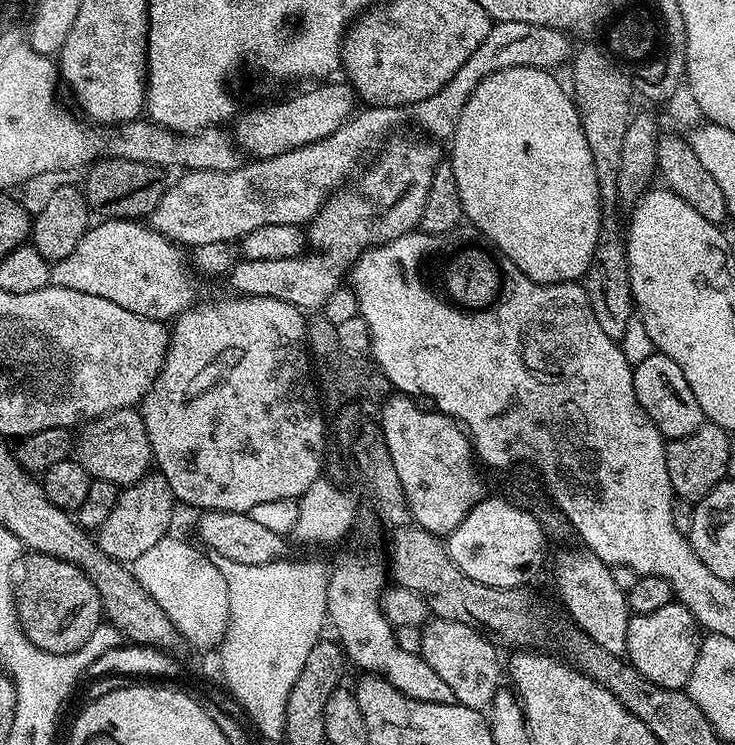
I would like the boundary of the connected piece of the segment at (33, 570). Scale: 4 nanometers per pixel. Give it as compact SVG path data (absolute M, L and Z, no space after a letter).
M25 551L14 562L12 589L18 622L26 638L50 654L70 654L102 623L100 595L90 578L78 566L41 552Z

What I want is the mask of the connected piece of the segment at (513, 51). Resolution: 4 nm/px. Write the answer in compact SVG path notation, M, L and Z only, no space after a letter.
M530 22L493 23L490 34L486 34L486 38L482 38L482 46L478 46L478 50L474 50L474 54L470 54L470 58L466 58L466 62L458 70L458 74L454 74L454 78L450 78L450 82L446 82L446 86L442 86L442 90L438 90L438 94L418 102L411 109L417 126L424 131L421 133L427 134L437 141L447 141L458 126L462 106L466 106L470 94L474 94L476 87L487 76L498 70L506 70L514 66L556 70L556 67L564 59L564 63L569 59L568 39L570 36L567 31L550 26L538 26Z

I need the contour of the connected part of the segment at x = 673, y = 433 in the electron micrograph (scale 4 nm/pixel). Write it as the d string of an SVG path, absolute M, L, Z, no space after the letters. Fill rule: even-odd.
M653 350L650 358L642 358L642 362L634 365L632 377L634 394L642 410L646 410L650 422L654 422L665 441L686 438L686 434L694 434L694 430L706 422L702 406L698 406L698 398L694 398L694 390L690 390L682 369L678 367L678 362L674 362L674 358L666 358L661 352Z

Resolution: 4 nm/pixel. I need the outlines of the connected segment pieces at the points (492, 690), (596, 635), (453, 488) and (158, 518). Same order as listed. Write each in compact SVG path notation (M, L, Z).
M432 618L422 629L419 655L424 657L430 670L434 670L434 674L438 674L438 678L450 686L453 701L479 713L491 709L492 700L502 686L502 656L500 660L496 653L497 645L485 633L462 622Z
M583 547L568 548L556 556L556 590L579 631L585 632L602 650L618 657L625 655L628 598L614 583L611 567Z
M392 394L380 408L378 428L398 472L416 527L447 538L473 506L485 499L484 480L472 465L474 449L467 431L443 412L431 407L419 408L416 404L419 403L413 397Z
M149 471L138 482L119 489L114 510L110 510L106 522L102 522L102 526L95 529L96 544L110 558L121 562L134 561L173 531L172 511L175 508L178 508L178 501L170 490L170 482L166 482L160 471Z

